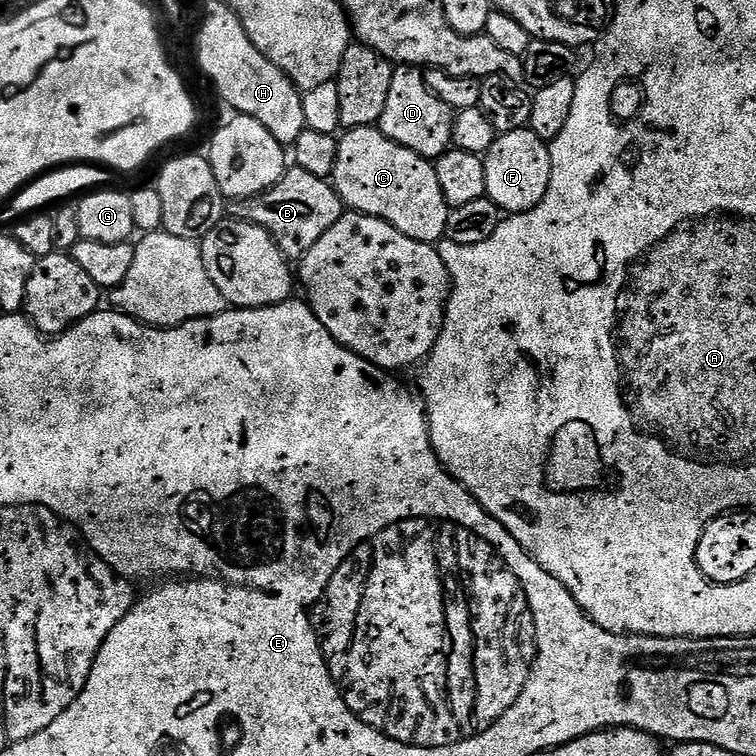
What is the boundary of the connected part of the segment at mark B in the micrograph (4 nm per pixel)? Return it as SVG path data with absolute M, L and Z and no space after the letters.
M295 166L289 167L284 177L277 184L265 190L259 196L239 201L235 205L235 215L241 220L249 220L265 228L274 238L274 242L288 257L289 261L299 261L338 222L346 209L335 188L328 180L318 178L314 174L306 174L306 170Z

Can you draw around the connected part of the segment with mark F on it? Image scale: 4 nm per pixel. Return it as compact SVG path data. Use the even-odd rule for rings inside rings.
M531 128L499 133L482 159L486 170L487 199L493 200L501 213L528 212L534 206L538 206L542 198L546 198L552 173L550 150L548 144L542 138L538 138L538 134L534 134Z

